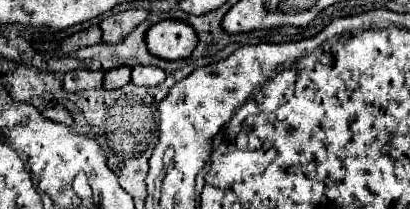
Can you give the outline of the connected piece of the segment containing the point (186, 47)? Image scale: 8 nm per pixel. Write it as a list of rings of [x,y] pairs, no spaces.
[[[162,20],[146,34],[148,50],[162,60],[188,58],[198,44],[196,30],[182,20]]]

